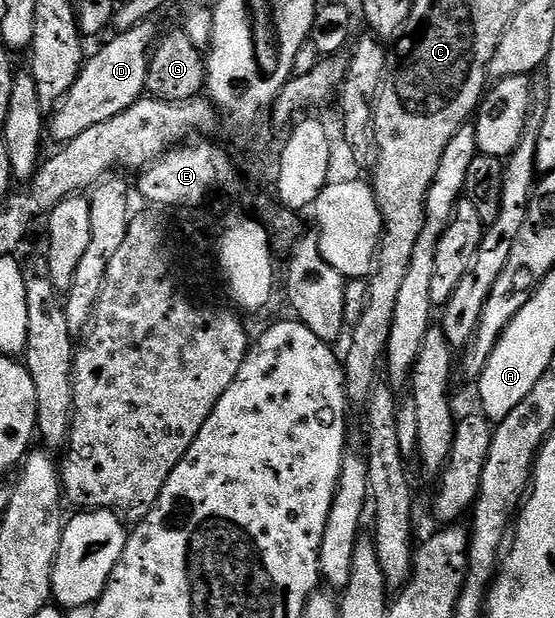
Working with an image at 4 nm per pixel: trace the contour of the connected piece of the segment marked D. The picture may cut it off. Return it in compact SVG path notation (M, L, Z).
M147 21L145 23L141 23L140 25L136 25L132 29L128 29L127 31L120 31L117 32L113 37L115 39L110 39L107 41L106 44L103 45L102 48L99 49L98 52L95 53L94 56L87 58L85 62L82 64L82 71L76 77L76 81L72 85L72 89L68 89L68 93L62 96L60 102L57 104L58 107L52 114L49 116L48 119L48 135L49 138L52 140L55 139L55 144L58 145L65 145L68 141L72 141L76 137L80 137L80 133L84 133L84 129L92 129L92 125L100 125L104 121L112 121L112 117L116 117L120 113L124 113L124 109L128 109L129 107L134 104L137 99L143 98L144 92L146 91L146 82L148 81L148 69L150 68L150 56L156 46L156 34L154 35L154 26L153 22Z

